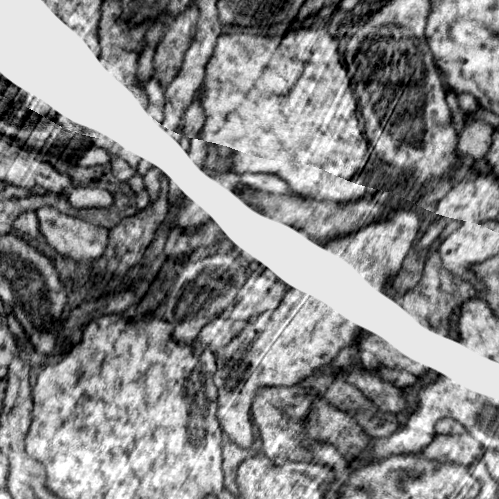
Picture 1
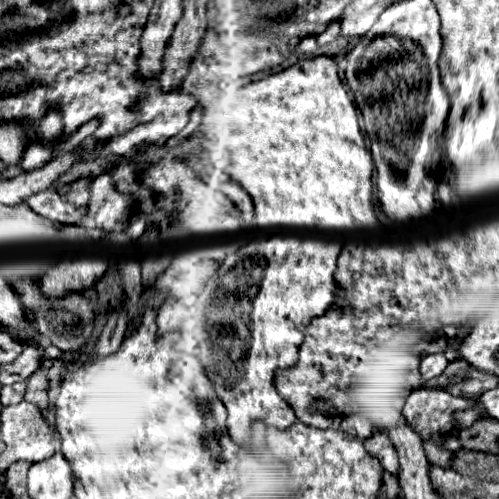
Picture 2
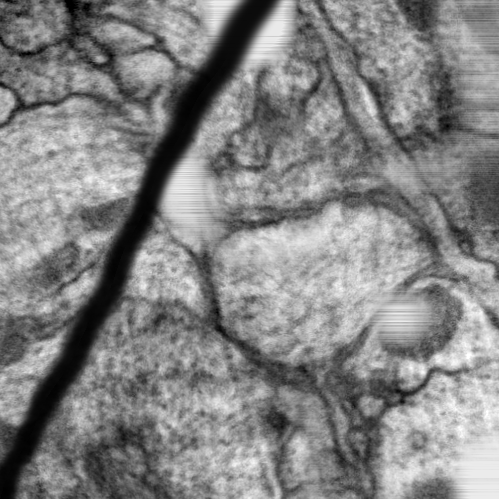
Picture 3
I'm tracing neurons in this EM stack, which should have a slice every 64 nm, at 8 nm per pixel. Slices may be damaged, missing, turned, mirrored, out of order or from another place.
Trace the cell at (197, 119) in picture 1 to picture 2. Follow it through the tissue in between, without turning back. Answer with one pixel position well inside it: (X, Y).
(258, 5)

